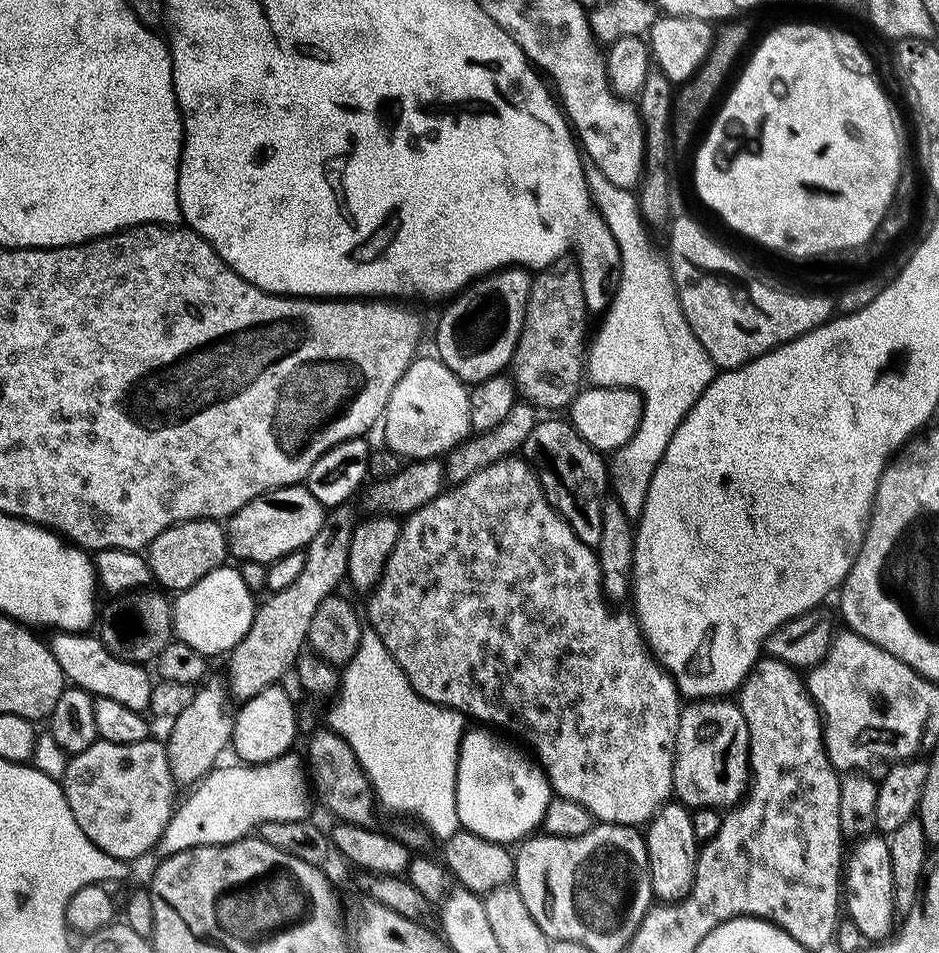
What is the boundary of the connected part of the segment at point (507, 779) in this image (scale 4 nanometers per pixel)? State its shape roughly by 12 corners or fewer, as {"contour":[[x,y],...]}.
{"contour":[[487,727],[460,740],[460,828],[515,845],[543,825],[552,786]]}

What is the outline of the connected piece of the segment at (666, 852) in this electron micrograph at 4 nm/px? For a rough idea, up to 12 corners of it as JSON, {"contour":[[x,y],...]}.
{"contour":[[679,802],[643,829],[652,895],[671,902],[696,877],[696,824]]}

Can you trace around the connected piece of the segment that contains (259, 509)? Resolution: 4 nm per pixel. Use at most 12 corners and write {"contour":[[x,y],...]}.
{"contour":[[275,488],[228,517],[228,551],[267,566],[307,548],[325,505]]}

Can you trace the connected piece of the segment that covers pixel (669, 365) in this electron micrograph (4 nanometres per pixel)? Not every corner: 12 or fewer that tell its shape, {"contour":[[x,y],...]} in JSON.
{"contour":[[585,167],[622,258],[586,352],[597,388],[644,400],[611,457],[636,522],[718,369],[680,313],[637,193]]}

